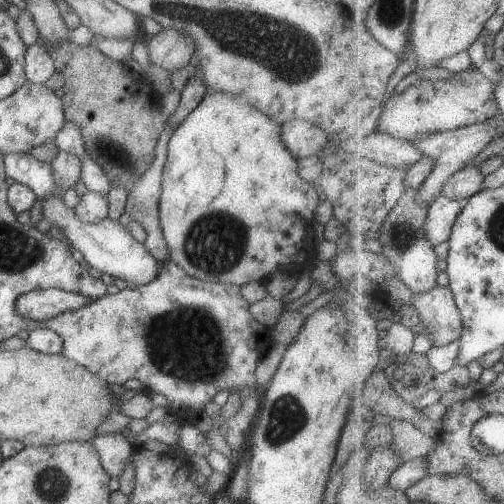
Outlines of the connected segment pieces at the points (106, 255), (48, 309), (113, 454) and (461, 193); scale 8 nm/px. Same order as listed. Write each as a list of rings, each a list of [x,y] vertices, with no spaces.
[[[63,193],[58,196],[54,194],[54,196],[40,201],[42,210],[44,210],[44,219],[48,220],[55,232],[61,233],[61,237],[72,248],[82,252],[90,266],[98,268],[102,273],[111,274],[114,278],[121,278],[136,285],[150,284],[156,280],[161,264],[144,248],[144,243],[140,244],[128,232],[123,219],[112,220],[112,218],[106,217],[102,222],[86,224],[78,218],[75,209],[64,204],[62,195]]]
[[[60,289],[33,290],[16,300],[16,310],[28,320],[45,321],[61,312],[78,310],[93,300],[90,296]]]
[[[125,434],[98,435],[92,438],[91,443],[98,451],[102,466],[110,476],[120,476],[125,466],[131,460],[134,446],[126,439]]]
[[[466,166],[456,172],[442,189],[442,197],[451,200],[472,199],[476,194],[484,191],[487,175],[478,166]]]

